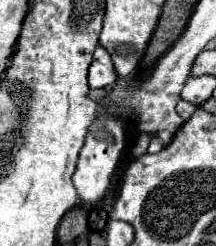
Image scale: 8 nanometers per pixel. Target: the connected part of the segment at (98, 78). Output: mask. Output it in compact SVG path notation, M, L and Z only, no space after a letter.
M98 46L94 50L94 58L92 58L92 64L90 64L90 70L88 70L90 88L112 86L116 82L116 78L118 78L118 74L114 70L110 54L102 46Z

